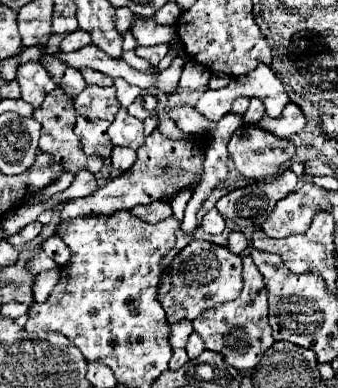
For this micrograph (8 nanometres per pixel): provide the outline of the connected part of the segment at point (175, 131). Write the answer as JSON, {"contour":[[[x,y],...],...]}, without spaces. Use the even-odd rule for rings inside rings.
{"contour":[[[170,118],[160,120],[157,128],[159,128],[159,132],[165,134],[167,138],[175,138],[175,140],[177,140],[177,138],[185,138],[185,136],[187,136],[187,134],[181,134],[181,130],[177,128],[177,124]]]}

